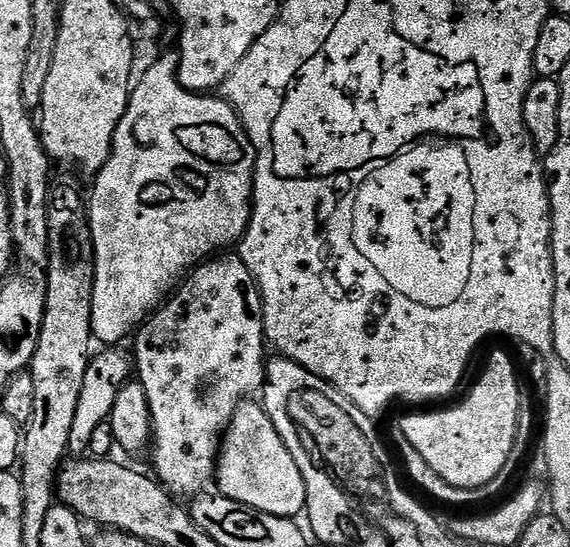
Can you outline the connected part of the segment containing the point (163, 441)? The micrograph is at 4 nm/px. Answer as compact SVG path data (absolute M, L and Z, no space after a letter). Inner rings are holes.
M215 256L204 261L186 275L185 281L166 299L162 308L156 309L155 313L139 327L134 335L135 358L133 354L133 366L137 371L137 380L145 388L145 396L149 400L149 412L151 413L151 428L153 431L153 451L155 450L154 477L162 482L164 487L172 495L191 494L195 496L207 481L214 479L217 474L217 459L219 457L220 439L224 435L227 423L237 412L238 406L258 395L262 391L263 384L267 380L267 362L263 358L263 346L265 350L265 335L263 332L263 298L259 295L259 285L255 277L249 272L249 268L238 256L223 258L227 256Z

